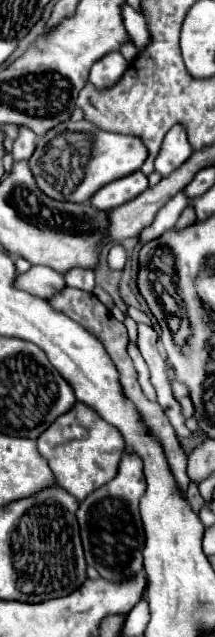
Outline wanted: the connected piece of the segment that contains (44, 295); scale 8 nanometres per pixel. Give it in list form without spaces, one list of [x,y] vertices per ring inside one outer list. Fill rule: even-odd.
[[[38,265],[38,267],[32,267],[24,275],[18,275],[16,287],[24,289],[30,295],[36,295],[40,299],[50,299],[56,293],[60,293],[66,287],[66,283],[64,283],[64,275],[56,273],[54,269]]]

